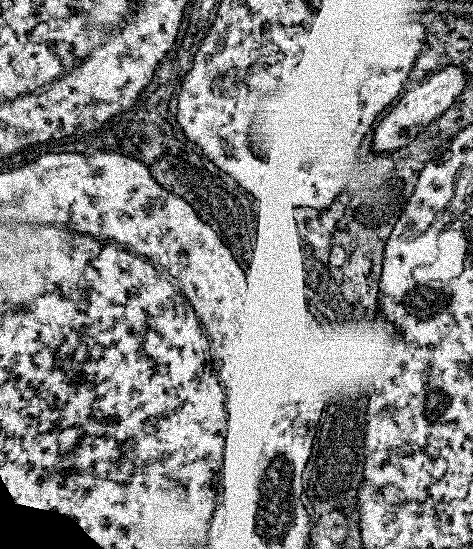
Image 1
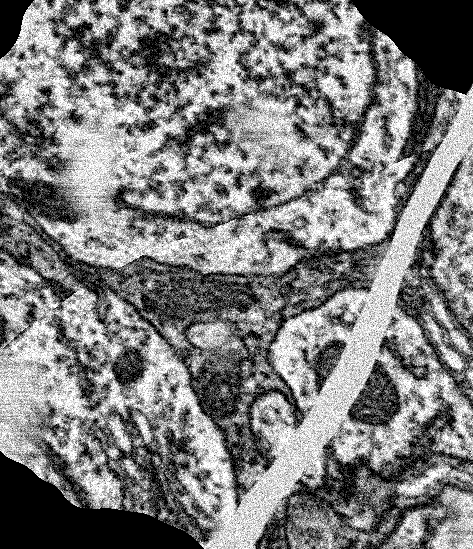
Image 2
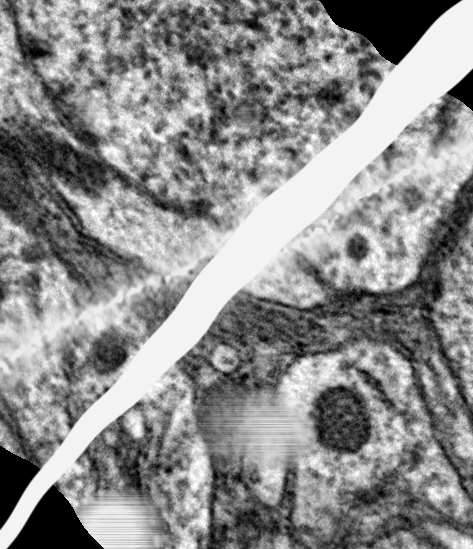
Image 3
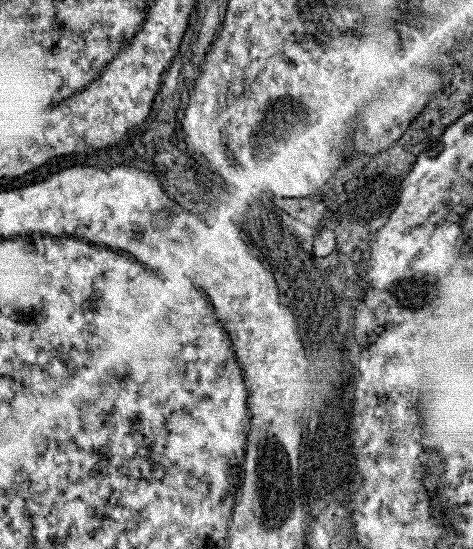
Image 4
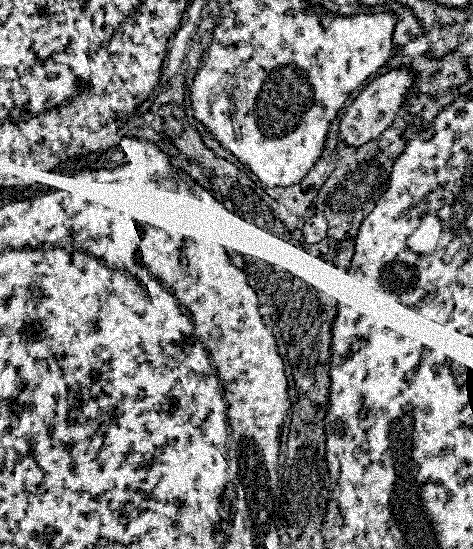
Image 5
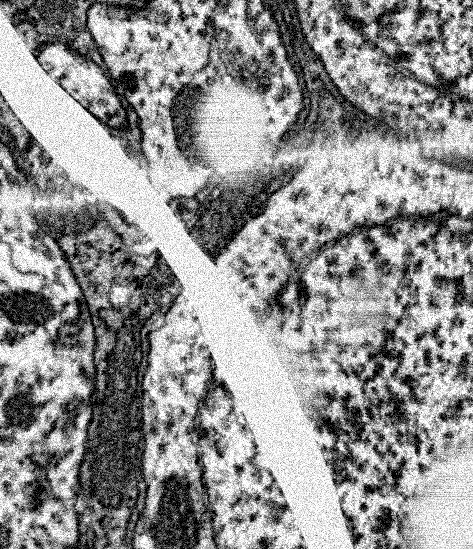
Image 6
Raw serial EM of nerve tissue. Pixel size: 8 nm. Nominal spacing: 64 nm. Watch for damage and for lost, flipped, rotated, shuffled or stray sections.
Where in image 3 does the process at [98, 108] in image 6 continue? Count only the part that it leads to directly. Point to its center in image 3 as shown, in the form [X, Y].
[264, 461]

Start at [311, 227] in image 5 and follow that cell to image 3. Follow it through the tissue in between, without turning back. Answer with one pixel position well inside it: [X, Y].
[223, 364]

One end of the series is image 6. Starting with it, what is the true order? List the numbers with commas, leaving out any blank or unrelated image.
6, 1, 4, 5, 3, 2

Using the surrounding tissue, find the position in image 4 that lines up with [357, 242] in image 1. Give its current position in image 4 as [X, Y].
[349, 233]

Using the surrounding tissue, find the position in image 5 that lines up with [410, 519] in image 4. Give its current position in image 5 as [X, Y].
[386, 546]

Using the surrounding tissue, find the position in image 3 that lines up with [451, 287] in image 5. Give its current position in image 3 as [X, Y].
[62, 391]

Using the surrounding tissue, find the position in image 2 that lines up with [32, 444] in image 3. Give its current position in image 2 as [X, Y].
[69, 479]

